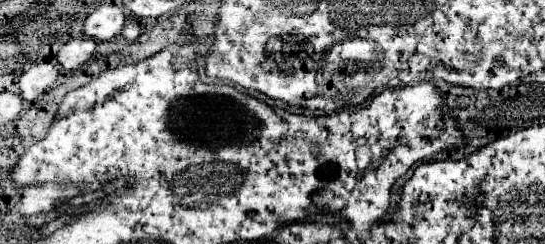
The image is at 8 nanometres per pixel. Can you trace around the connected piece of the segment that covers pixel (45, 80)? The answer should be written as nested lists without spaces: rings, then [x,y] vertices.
[[[51,61],[33,65],[31,69],[27,69],[21,79],[19,79],[19,89],[21,89],[21,97],[25,101],[33,101],[39,97],[39,93],[43,93],[45,89],[49,89],[59,77],[59,67],[53,65]]]

